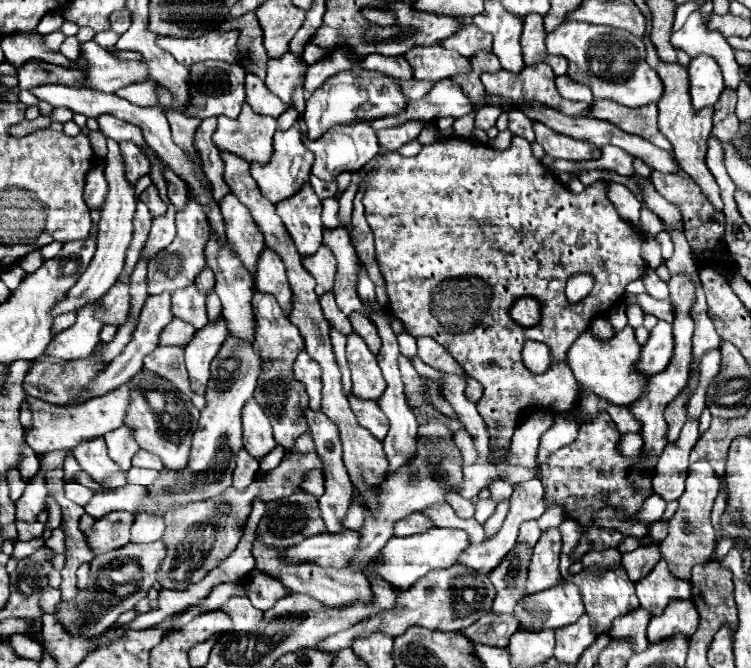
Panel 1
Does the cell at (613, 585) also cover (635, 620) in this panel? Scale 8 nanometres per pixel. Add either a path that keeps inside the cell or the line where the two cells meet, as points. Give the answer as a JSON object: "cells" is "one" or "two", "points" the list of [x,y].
{"cells":"two","points":[[608,634],[612,630],[613,622],[617,618],[626,615],[630,611],[634,611],[639,606]]}

